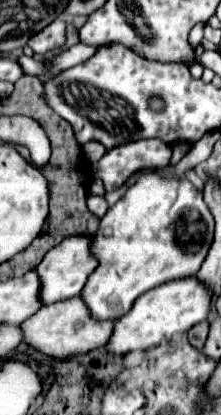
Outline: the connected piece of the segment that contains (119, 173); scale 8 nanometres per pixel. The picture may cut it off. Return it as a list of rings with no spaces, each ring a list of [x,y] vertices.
[[[137,140],[111,148],[93,164],[93,174],[103,180],[105,190],[119,188],[131,174],[145,168],[163,168],[169,164],[171,146],[161,140]]]

